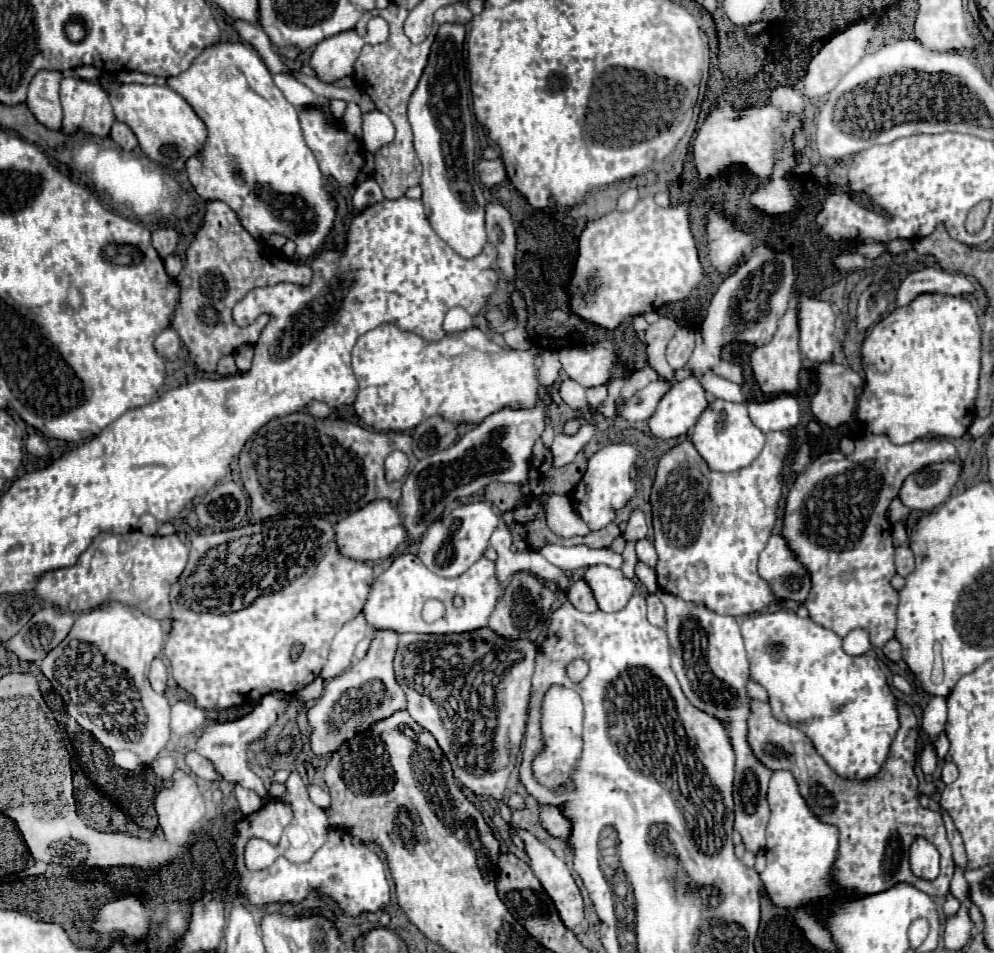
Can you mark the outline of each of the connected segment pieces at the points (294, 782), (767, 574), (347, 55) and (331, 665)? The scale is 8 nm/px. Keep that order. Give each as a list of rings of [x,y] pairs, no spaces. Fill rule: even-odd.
[[[293,771],[289,775],[289,779],[285,781],[285,789],[287,789],[287,793],[283,793],[283,797],[279,797],[279,799],[287,801],[291,805],[293,821],[283,831],[283,837],[277,845],[277,855],[287,857],[291,863],[303,863],[303,861],[309,861],[313,857],[313,853],[327,841],[327,829],[331,829],[331,823],[327,819],[327,813],[309,799],[307,785],[301,781],[297,771]]]
[[[771,535],[759,555],[759,575],[781,601],[803,603],[811,589],[809,573],[793,557],[781,535]]]
[[[355,31],[337,33],[321,41],[311,55],[311,69],[315,77],[327,85],[333,85],[339,79],[353,75],[353,65],[361,53],[365,39]]]
[[[359,613],[353,621],[349,621],[333,639],[331,643],[331,651],[329,651],[329,661],[325,663],[321,677],[325,681],[341,675],[353,661],[353,653],[357,643],[369,633],[369,627],[365,623],[363,613]]]

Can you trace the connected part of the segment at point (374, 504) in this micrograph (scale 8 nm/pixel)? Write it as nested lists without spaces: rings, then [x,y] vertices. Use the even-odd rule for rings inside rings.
[[[375,499],[363,509],[349,513],[337,525],[337,543],[343,555],[357,561],[381,561],[395,553],[395,549],[407,539],[407,529],[399,513],[399,505],[393,505],[389,499]]]

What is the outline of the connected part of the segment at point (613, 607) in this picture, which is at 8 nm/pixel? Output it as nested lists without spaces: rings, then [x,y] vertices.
[[[591,565],[581,577],[587,581],[599,609],[605,613],[623,609],[635,591],[631,579],[627,579],[619,569],[607,565]]]

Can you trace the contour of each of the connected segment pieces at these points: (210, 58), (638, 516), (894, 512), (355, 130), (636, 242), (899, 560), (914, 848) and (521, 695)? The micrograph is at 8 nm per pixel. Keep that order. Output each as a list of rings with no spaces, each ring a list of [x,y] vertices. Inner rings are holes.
[[[227,41],[209,45],[187,71],[169,77],[167,85],[195,109],[197,117],[207,127],[203,147],[191,155],[185,165],[187,177],[197,193],[205,199],[213,199],[211,195],[215,195],[217,201],[225,201],[257,241],[267,241],[273,233],[293,239],[297,243],[297,261],[305,263],[325,245],[325,237],[333,227],[337,203],[329,197],[317,161],[303,141],[297,109],[275,87],[259,53],[245,43]]]
[[[639,509],[633,511],[625,531],[623,531],[623,537],[627,541],[639,541],[639,539],[646,538],[647,536],[647,519],[644,513],[641,513]]]
[[[893,499],[891,505],[889,505],[889,511],[887,511],[887,517],[891,523],[897,523],[897,521],[907,521],[909,519],[909,509],[899,501],[899,499]]]
[[[349,103],[349,105],[347,105],[347,111],[345,111],[341,123],[343,123],[343,127],[345,127],[347,131],[351,131],[355,137],[361,137],[361,123],[363,123],[363,119],[361,119],[361,111],[359,111],[357,103]]]
[[[643,197],[631,211],[611,211],[591,221],[579,239],[579,257],[569,285],[571,311],[595,325],[615,329],[625,317],[635,317],[645,311],[655,311],[665,303],[685,299],[703,279],[703,269],[697,257],[695,241],[689,231],[689,205],[659,207],[653,197]]]
[[[901,545],[895,549],[895,567],[901,577],[907,577],[915,569],[915,561],[909,545]]]
[[[917,837],[909,848],[909,856],[913,875],[921,879],[935,879],[939,875],[939,851],[927,839]]]
[[[481,627],[469,633],[451,635],[403,633],[399,635],[399,647],[395,655],[395,675],[407,695],[409,715],[437,739],[439,747],[453,767],[455,779],[461,785],[469,787],[475,795],[491,795],[499,801],[499,813],[507,825],[511,823],[511,809],[501,803],[501,795],[505,791],[507,777],[515,765],[515,757],[519,753],[521,737],[525,731],[525,713],[531,693],[537,649],[539,645],[535,641],[499,637],[489,627]],[[485,701],[491,701],[487,711],[483,709]],[[465,719],[471,731],[465,731]]]

